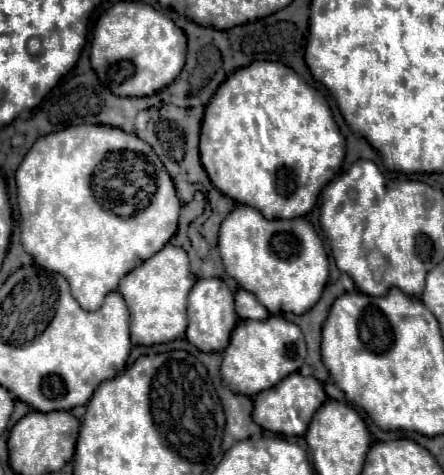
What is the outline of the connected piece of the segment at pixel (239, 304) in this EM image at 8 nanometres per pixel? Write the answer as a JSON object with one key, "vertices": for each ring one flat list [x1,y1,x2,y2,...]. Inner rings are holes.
{"vertices":[[236,290,236,314,240,318,252,318,252,320,264,320,268,316,268,310,256,300,254,294,248,294,248,290]]}

